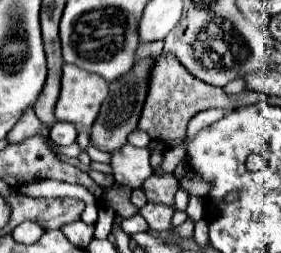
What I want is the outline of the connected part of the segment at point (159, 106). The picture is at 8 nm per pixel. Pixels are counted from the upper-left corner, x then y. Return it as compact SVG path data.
M161 53L155 57L155 65L149 73L149 91L147 91L147 99L145 99L137 127L141 131L145 131L153 141L161 141L167 147L177 147L185 137L187 123L199 111L205 111L211 107L233 111L237 107L251 105L261 99L263 99L263 95L259 95L255 91L243 91L237 95L229 95L223 91L223 87L203 83L195 75L189 75L189 71L179 63L179 59L175 55Z

